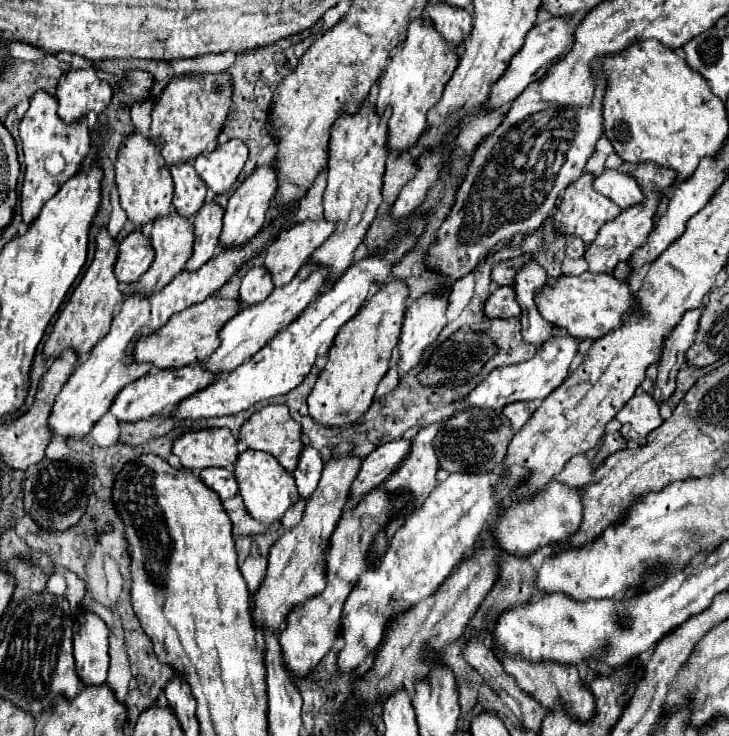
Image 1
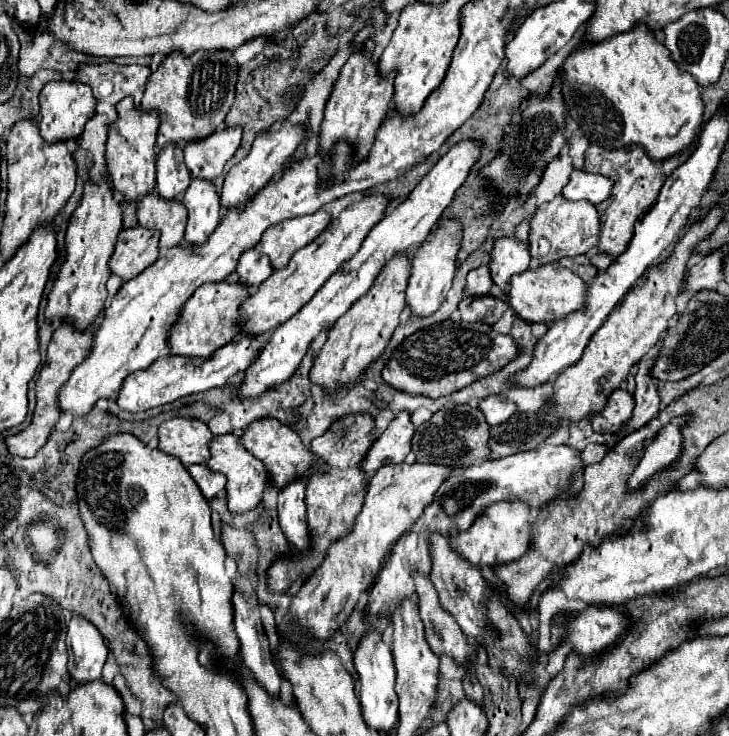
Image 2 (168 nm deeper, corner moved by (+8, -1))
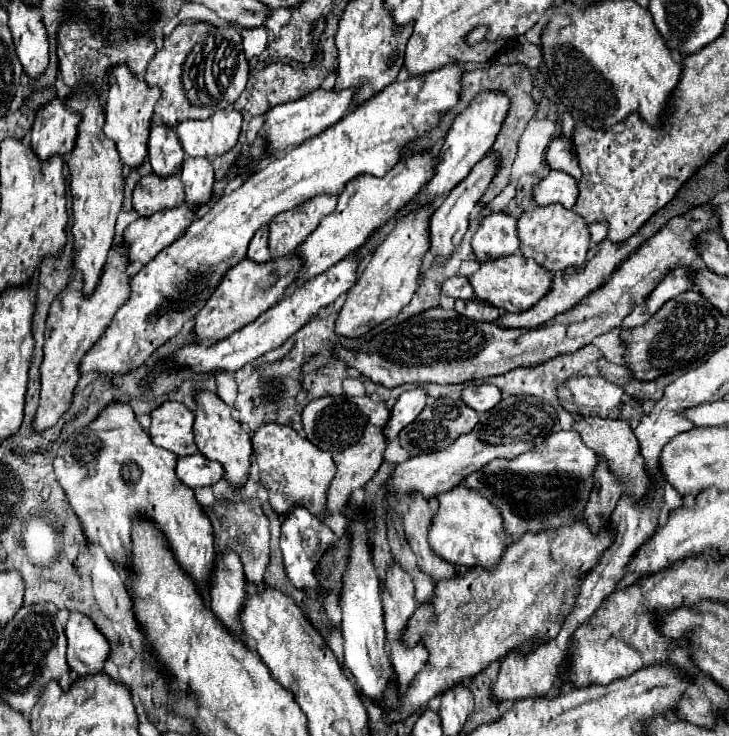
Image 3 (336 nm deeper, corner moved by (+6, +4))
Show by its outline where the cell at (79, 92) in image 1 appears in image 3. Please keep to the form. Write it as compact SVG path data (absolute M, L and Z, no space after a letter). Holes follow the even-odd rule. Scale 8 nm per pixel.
M54 98L46 104L32 126L32 150L42 162L54 154L64 156L74 148L80 116L66 110L64 100Z

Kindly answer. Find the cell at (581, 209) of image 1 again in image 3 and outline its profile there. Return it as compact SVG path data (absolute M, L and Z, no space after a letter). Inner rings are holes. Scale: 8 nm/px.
M560 204L534 206L518 218L518 240L520 252L528 258L534 258L548 272L566 270L570 266L582 266L586 252L590 248L590 232L586 220L574 210L566 210Z

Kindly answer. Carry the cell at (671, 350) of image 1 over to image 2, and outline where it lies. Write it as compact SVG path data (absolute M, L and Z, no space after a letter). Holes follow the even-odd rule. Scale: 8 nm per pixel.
M656 357L648 359L648 361L642 361L640 367L638 367L638 373L636 373L636 393L634 393L634 401L636 401L636 407L634 407L634 415L632 419L620 429L620 433L628 435L640 427L644 427L650 419L654 419L660 411L660 395L658 395L658 385L652 383L652 373L650 369L654 367L656 363Z

